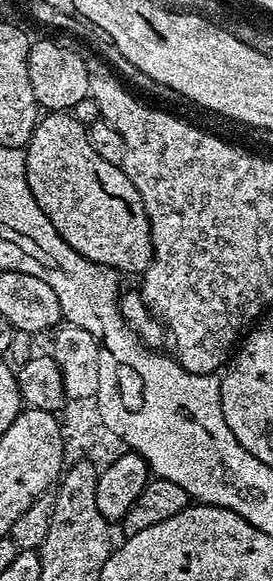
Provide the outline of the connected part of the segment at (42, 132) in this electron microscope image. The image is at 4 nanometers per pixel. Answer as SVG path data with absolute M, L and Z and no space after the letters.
M49 112L38 119L23 151L27 186L35 202L39 202L39 210L47 214L51 226L55 226L71 250L83 254L83 258L91 262L115 268L122 274L140 274L147 270L153 257L153 243L139 190L131 186L131 178L127 178L121 165L106 162L104 158L99 158L99 154L95 154L86 125L80 124L69 112Z

